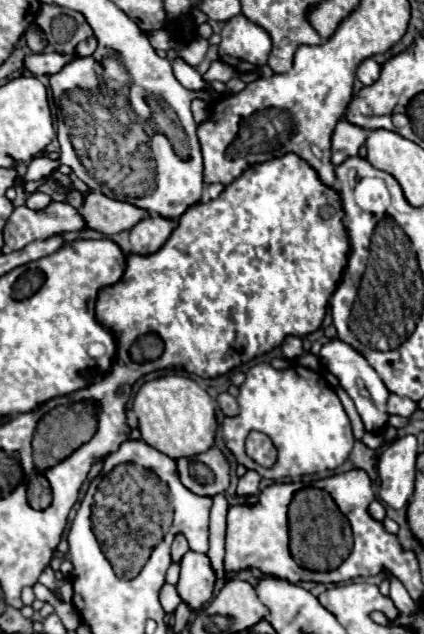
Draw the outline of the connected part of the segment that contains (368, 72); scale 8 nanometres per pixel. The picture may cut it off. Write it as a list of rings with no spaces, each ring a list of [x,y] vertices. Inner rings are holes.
[[[366,59],[360,63],[358,67],[358,79],[362,81],[362,85],[372,85],[376,83],[380,77],[380,65],[374,61],[374,59]]]

